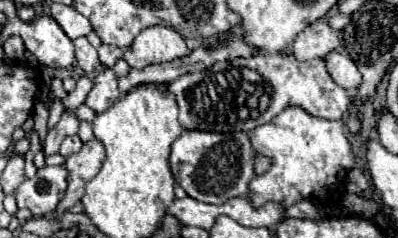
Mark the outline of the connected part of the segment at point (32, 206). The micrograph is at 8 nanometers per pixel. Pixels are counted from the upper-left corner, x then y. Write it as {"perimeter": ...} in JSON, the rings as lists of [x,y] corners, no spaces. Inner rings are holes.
{"perimeter":[[[44,165],[36,171],[36,177],[24,179],[16,189],[18,207],[28,207],[34,217],[44,217],[56,211],[64,191],[68,187],[68,171],[64,165]]]}

